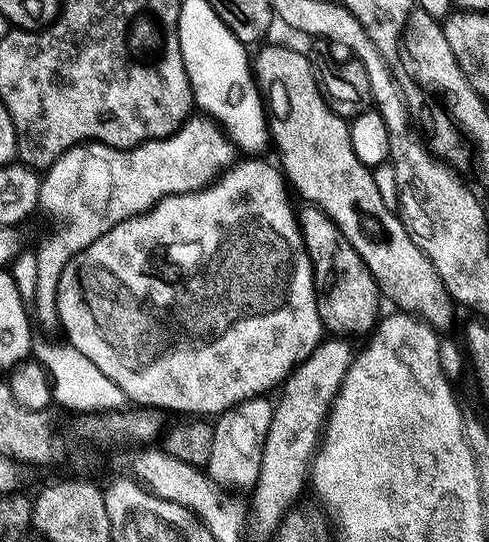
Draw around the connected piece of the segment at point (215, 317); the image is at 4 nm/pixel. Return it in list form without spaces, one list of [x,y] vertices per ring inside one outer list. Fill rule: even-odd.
[[[264,159],[245,161],[248,161],[245,165],[240,163],[229,169],[207,189],[167,197],[156,202],[149,213],[118,223],[118,227],[104,233],[102,239],[95,241],[85,253],[78,254],[62,275],[58,287],[58,307],[63,332],[68,332],[67,344],[86,355],[91,363],[97,364],[105,376],[113,381],[116,389],[124,385],[119,392],[125,393],[129,402],[137,406],[159,409],[169,414],[190,413],[186,415],[196,419],[215,419],[236,405],[263,398],[271,389],[279,390],[305,361],[316,354],[325,340],[326,330],[320,321],[317,301],[315,267],[304,241],[298,209],[292,206],[294,197],[286,184],[286,178],[275,164],[267,165]],[[156,250],[176,268],[172,273],[176,281],[163,281],[156,274],[156,269],[152,266],[152,256]]]

